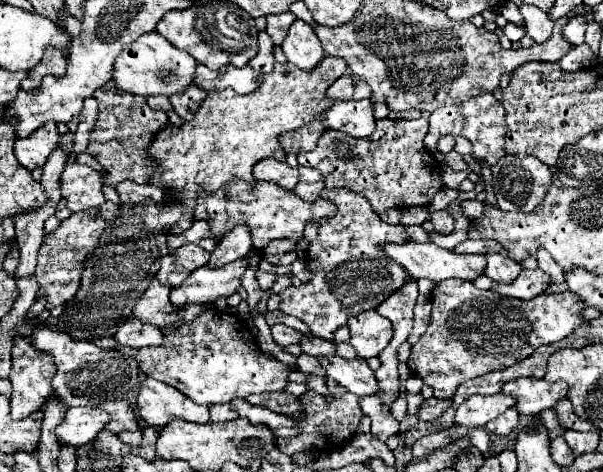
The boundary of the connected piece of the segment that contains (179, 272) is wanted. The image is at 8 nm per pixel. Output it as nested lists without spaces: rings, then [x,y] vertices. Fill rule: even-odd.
[[[185,244],[161,258],[161,270],[157,274],[157,280],[179,286],[193,270],[205,266],[207,262],[209,262],[209,252],[197,248],[195,244]]]

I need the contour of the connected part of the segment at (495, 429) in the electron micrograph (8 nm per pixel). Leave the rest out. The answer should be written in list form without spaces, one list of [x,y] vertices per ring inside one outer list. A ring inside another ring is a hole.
[[[509,408],[509,412],[503,412],[501,418],[491,420],[489,424],[485,424],[485,430],[489,434],[495,434],[495,436],[509,436],[509,434],[513,434],[517,430],[519,422],[521,422],[519,412],[515,408]]]

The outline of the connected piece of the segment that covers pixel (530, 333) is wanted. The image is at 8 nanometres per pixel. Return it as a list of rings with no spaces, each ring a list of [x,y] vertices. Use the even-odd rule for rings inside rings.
[[[443,280],[437,284],[431,304],[431,322],[421,340],[411,348],[407,364],[415,376],[425,380],[423,384],[433,388],[433,396],[439,400],[453,398],[457,386],[465,380],[495,370],[505,370],[529,358],[539,346],[567,338],[577,326],[583,324],[581,314],[585,310],[583,300],[573,292],[541,294],[533,300],[517,300],[509,296],[501,298],[491,290],[477,290],[471,282],[463,280]],[[479,296],[483,296],[483,302],[477,300]],[[485,322],[493,322],[495,326],[491,330],[499,328],[503,338],[497,340],[497,332],[481,332]]]

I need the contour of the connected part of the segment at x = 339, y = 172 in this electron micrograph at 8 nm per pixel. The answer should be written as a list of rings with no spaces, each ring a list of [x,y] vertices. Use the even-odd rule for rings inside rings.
[[[397,120],[393,128],[381,140],[353,140],[343,132],[327,130],[317,148],[309,152],[299,152],[299,164],[321,170],[327,188],[349,188],[363,194],[377,214],[389,208],[413,208],[427,206],[433,196],[443,188],[441,166],[433,154],[425,152],[423,138],[427,134],[427,120]],[[335,136],[335,142],[331,142]]]

